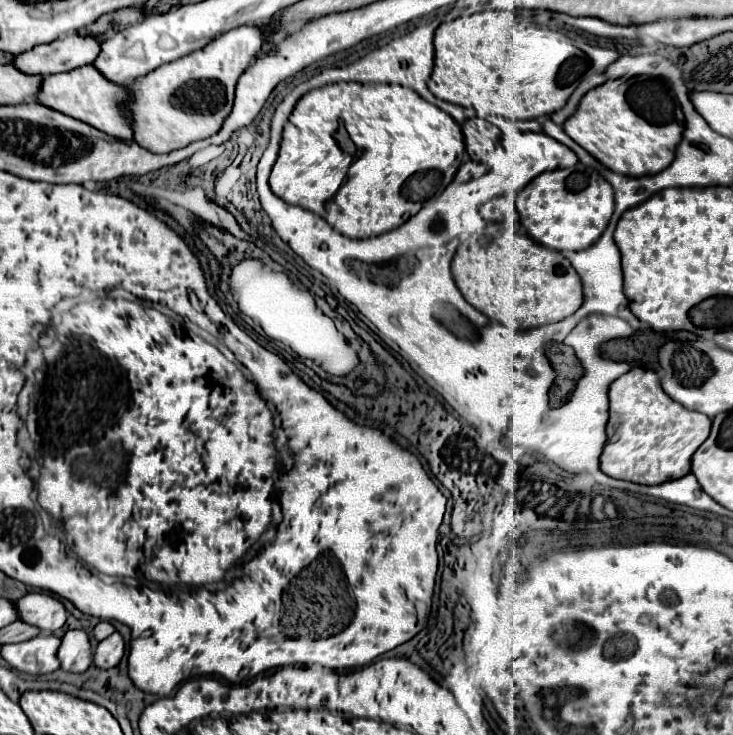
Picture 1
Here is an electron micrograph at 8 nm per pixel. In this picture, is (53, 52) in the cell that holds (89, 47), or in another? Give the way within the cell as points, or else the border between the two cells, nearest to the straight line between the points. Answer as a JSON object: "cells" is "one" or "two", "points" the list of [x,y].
{"cells":"one","points":[[70,52]]}

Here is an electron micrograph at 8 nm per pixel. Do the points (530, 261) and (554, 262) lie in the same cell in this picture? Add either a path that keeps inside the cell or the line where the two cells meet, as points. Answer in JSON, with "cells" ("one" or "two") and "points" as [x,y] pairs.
{"cells":"one","points":[[546,267]]}

